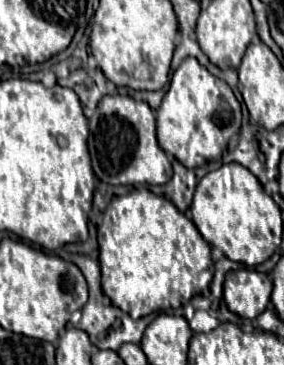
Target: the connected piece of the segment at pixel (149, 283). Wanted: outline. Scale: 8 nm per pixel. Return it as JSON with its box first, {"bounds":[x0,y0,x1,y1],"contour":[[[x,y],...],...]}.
{"bounds":[99,187,213,319],"contour":[[[145,187],[113,197],[99,226],[99,265],[105,295],[133,319],[183,307],[213,279],[211,245],[169,199]]]}

